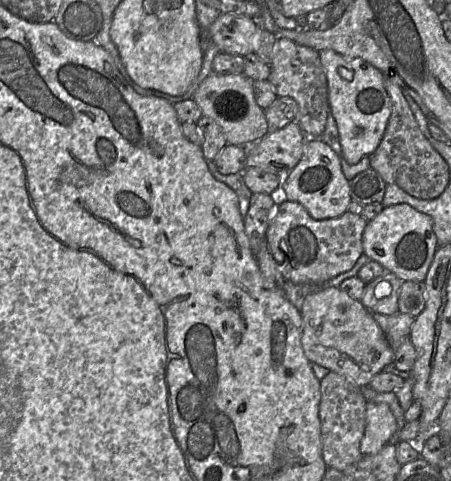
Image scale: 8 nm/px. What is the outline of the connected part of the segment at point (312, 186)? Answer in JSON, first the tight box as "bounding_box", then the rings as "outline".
{"bounding_box":[279,138,352,220],"outline":[[[307,138],[302,159],[292,170],[283,175],[279,189],[285,200],[301,204],[316,220],[341,216],[348,211],[352,201],[349,181],[341,168],[341,156],[320,138]]]}

